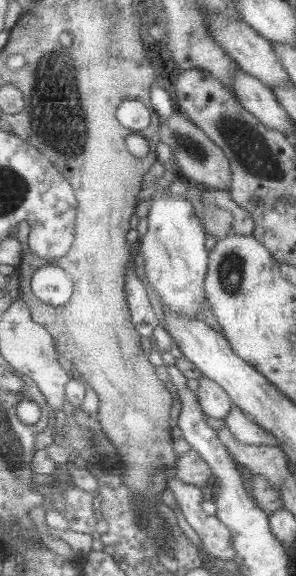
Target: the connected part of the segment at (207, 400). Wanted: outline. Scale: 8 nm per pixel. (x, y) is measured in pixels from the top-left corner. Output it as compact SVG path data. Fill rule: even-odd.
M203 374L198 380L200 385L197 391L202 406L205 407L205 413L218 421L226 421L236 405L230 393L221 383L208 375Z

